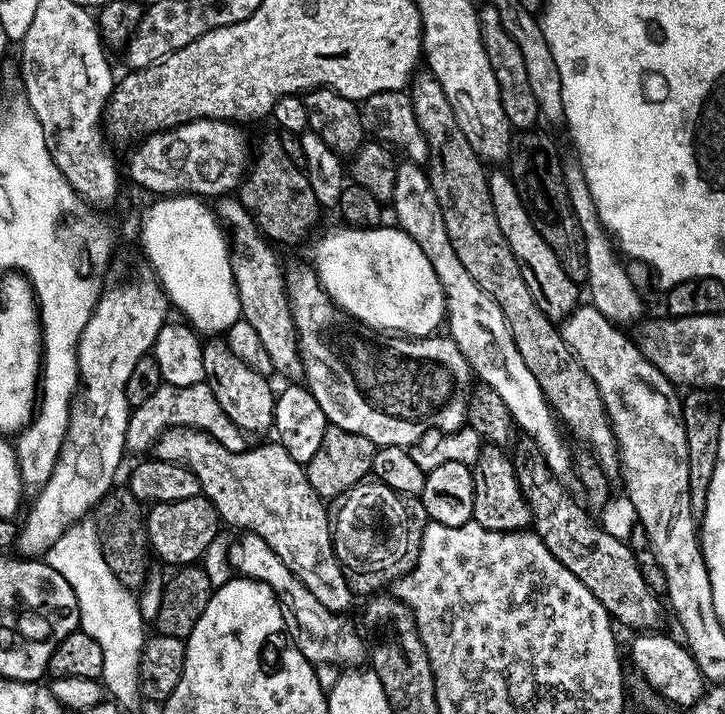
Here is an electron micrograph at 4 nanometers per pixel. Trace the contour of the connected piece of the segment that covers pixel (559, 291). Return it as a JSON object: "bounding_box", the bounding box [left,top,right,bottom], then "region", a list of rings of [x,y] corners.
{"bounding_box":[488,172,581,322],"region":[[[492,172],[488,177],[488,189],[494,202],[494,212],[498,214],[498,224],[502,226],[502,234],[522,270],[522,278],[528,280],[530,294],[534,294],[534,302],[538,302],[538,310],[546,314],[554,322],[564,322],[576,311],[581,303],[577,281],[566,274],[564,264],[554,254],[550,242],[542,238],[538,226],[534,226],[532,214],[522,195],[521,189],[504,172]]]}

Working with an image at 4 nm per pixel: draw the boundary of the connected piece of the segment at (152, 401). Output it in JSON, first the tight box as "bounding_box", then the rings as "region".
{"bounding_box":[126,386,230,453],"region":[[[159,386],[140,405],[131,409],[126,425],[126,448],[129,453],[140,452],[143,448],[148,449],[159,437],[160,433],[167,428],[185,426],[199,428],[209,434],[221,434],[230,428],[228,415],[222,410],[222,406],[216,400],[216,394],[208,386]]]}

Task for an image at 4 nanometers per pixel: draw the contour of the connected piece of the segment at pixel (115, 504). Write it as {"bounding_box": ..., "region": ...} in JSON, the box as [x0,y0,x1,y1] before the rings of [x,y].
{"bounding_box":[94,486,150,590],"region":[[[113,486],[101,498],[94,509],[94,527],[100,538],[100,549],[106,558],[106,566],[122,582],[122,586],[138,590],[144,585],[146,571],[149,569],[150,545],[142,529],[146,524],[146,508],[136,495],[126,486]]]}

